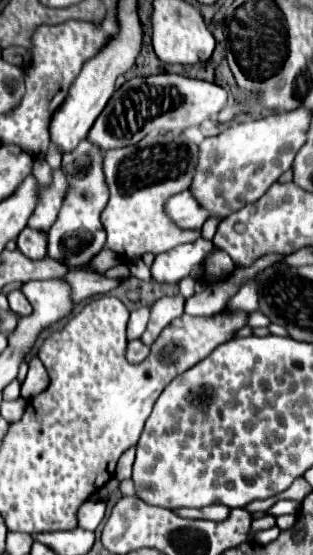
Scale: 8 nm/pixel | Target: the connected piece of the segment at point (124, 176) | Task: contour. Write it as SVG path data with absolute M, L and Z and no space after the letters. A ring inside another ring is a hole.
M148 134L134 146L108 150L104 154L104 176L110 200L102 212L102 224L108 234L106 246L122 260L132 260L146 252L162 254L170 248L200 238L200 230L180 230L164 214L164 202L182 190L188 190L198 162L198 148L180 134Z

